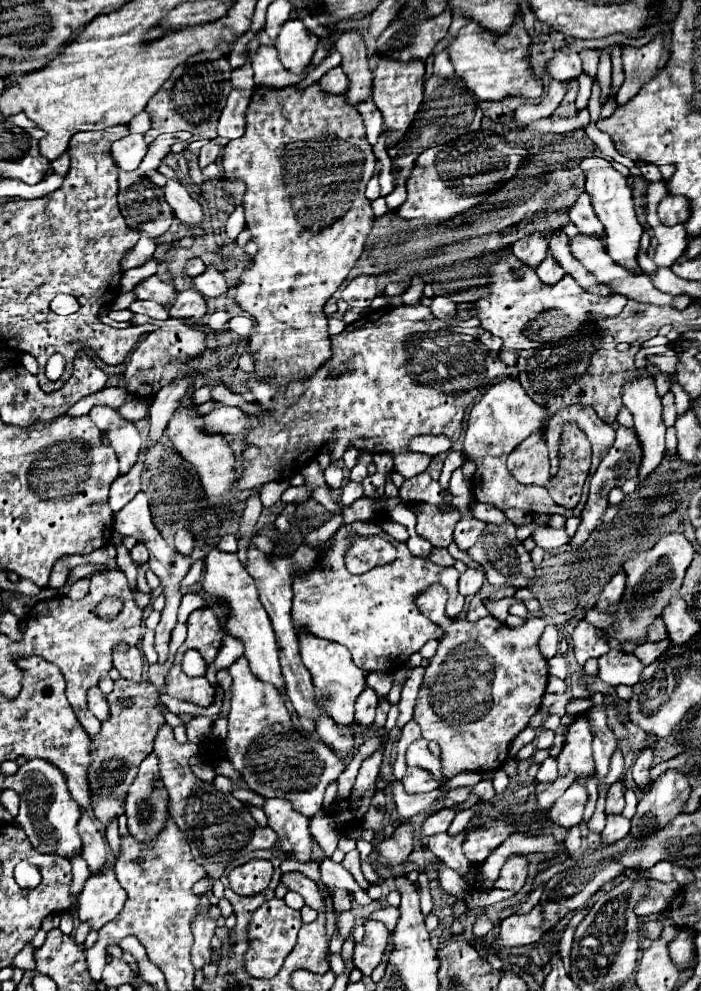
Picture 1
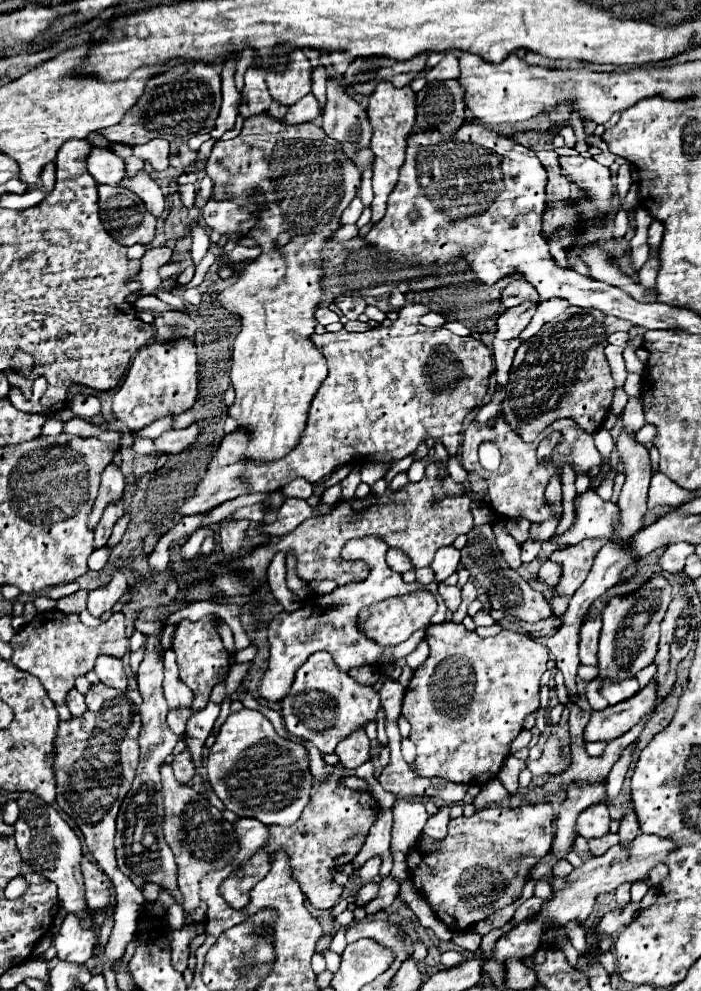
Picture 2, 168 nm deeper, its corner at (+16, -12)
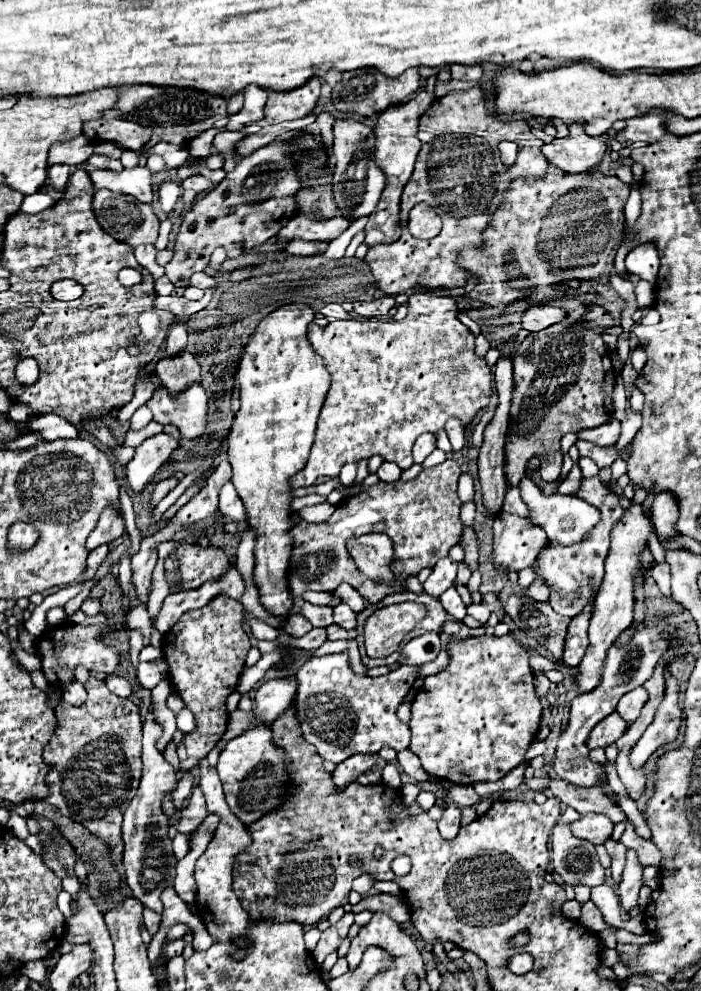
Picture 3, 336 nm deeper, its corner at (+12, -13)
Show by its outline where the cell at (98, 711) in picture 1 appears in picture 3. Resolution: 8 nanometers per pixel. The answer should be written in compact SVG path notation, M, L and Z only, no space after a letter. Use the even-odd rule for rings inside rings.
M72 682L72 686L66 686L62 690L62 700L72 706L82 706L86 702L86 690L80 682Z

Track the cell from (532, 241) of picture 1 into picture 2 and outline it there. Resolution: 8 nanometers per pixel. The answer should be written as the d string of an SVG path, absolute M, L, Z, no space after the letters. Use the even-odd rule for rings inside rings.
M518 277L518 279L510 281L510 285L504 289L502 305L504 307L516 307L516 305L520 305L524 301L540 303L540 295L536 293L536 289L524 277Z

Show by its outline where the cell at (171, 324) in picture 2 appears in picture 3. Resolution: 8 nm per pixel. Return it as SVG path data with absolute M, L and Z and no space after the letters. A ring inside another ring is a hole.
M182 350L176 356L162 356L156 362L156 372L168 390L182 390L188 382L200 382L200 364L190 350Z

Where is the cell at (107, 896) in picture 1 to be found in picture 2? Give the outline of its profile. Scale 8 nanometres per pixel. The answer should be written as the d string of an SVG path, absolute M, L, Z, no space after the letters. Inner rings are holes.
M68 915L60 927L60 933L54 937L56 957L70 963L86 963L94 955L96 929L84 929L76 915Z

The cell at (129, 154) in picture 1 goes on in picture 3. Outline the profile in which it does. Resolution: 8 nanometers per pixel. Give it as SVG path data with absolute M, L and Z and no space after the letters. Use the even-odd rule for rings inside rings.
M92 154L88 160L86 160L90 166L96 166L96 168L108 168L108 170L122 170L122 164L120 160L114 160L110 156L104 156L104 154Z

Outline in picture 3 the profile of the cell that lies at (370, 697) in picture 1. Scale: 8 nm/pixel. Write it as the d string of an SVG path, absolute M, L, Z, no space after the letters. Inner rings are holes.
M354 754L344 762L340 762L332 772L336 788L342 788L348 782L354 782L362 772L370 770L376 764L376 760L378 760L378 754Z

